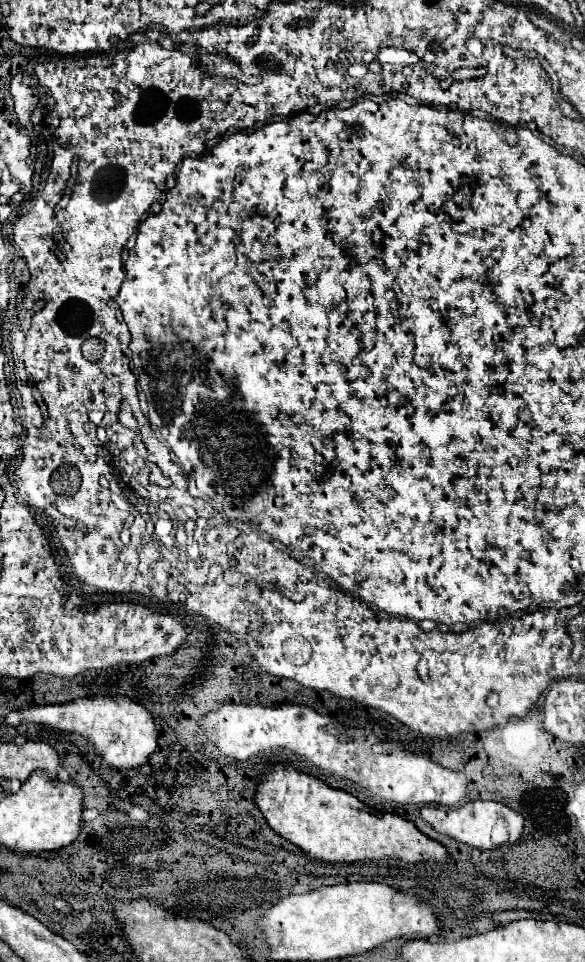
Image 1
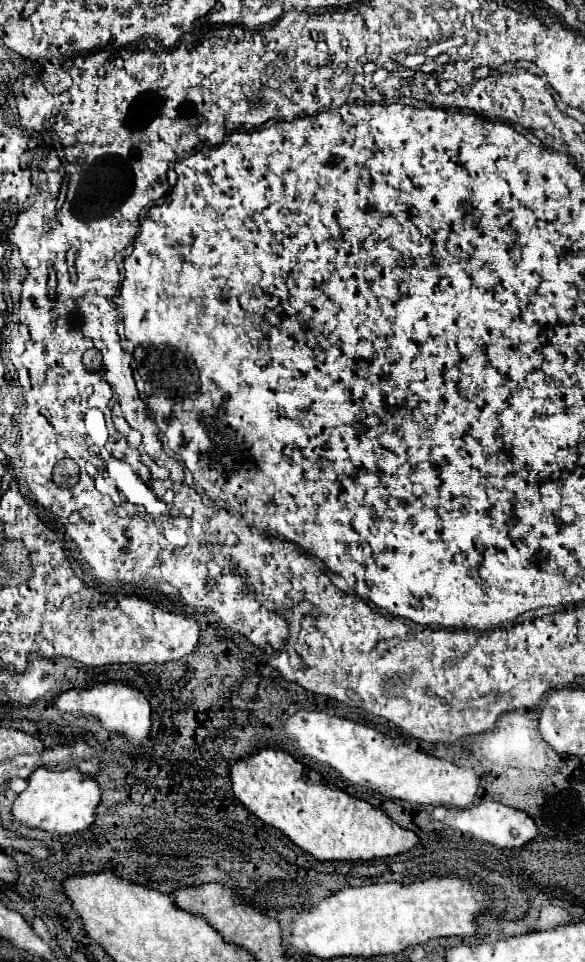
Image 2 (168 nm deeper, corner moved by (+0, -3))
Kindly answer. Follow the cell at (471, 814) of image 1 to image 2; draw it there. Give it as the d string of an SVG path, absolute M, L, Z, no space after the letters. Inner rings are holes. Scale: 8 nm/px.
M482 801L470 809L450 809L450 807L434 807L432 809L432 817L454 827L460 829L462 833L470 833L476 839L488 841L496 847L522 847L524 843L532 841L538 835L538 827L532 821L532 817L528 817L524 811L520 809L512 809L506 807L502 803L496 801Z

